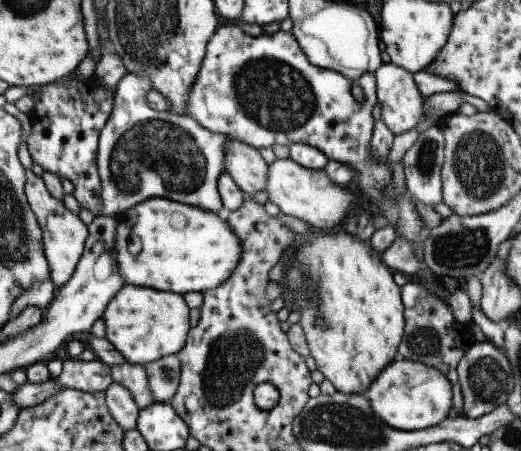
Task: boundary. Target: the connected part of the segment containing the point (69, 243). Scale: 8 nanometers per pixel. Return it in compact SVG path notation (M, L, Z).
M28 169L25 170L23 192L36 222L39 224L44 256L49 268L49 279L57 290L67 283L82 254L83 244L87 237L87 225L78 219L78 215L72 214L61 201L52 198L41 177L34 175Z

